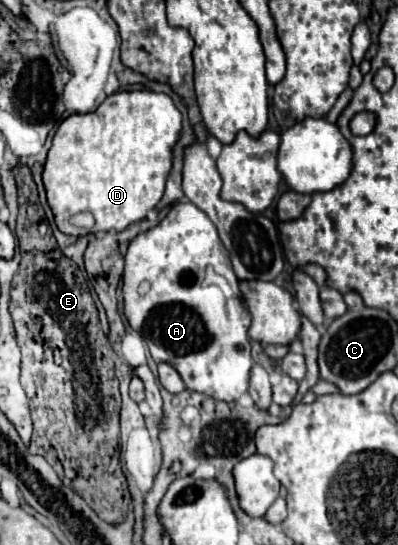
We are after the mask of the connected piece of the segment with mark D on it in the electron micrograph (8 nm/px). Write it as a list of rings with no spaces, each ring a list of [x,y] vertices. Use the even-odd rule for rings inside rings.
[[[118,91],[106,97],[96,111],[86,115],[70,115],[66,117],[54,139],[52,147],[46,155],[42,181],[46,189],[46,201],[54,213],[54,221],[58,229],[66,235],[88,235],[98,231],[124,231],[128,225],[142,221],[150,209],[162,199],[166,177],[172,167],[172,147],[180,137],[182,115],[166,93],[154,91]],[[76,213],[92,213],[94,227],[80,229],[68,223],[68,219]]]

